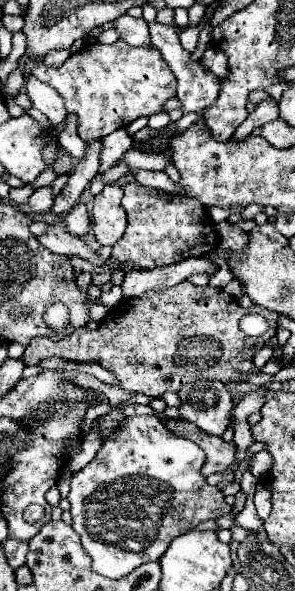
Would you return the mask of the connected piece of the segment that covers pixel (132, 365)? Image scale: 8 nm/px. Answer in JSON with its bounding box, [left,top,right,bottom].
[25,282,277,396]

